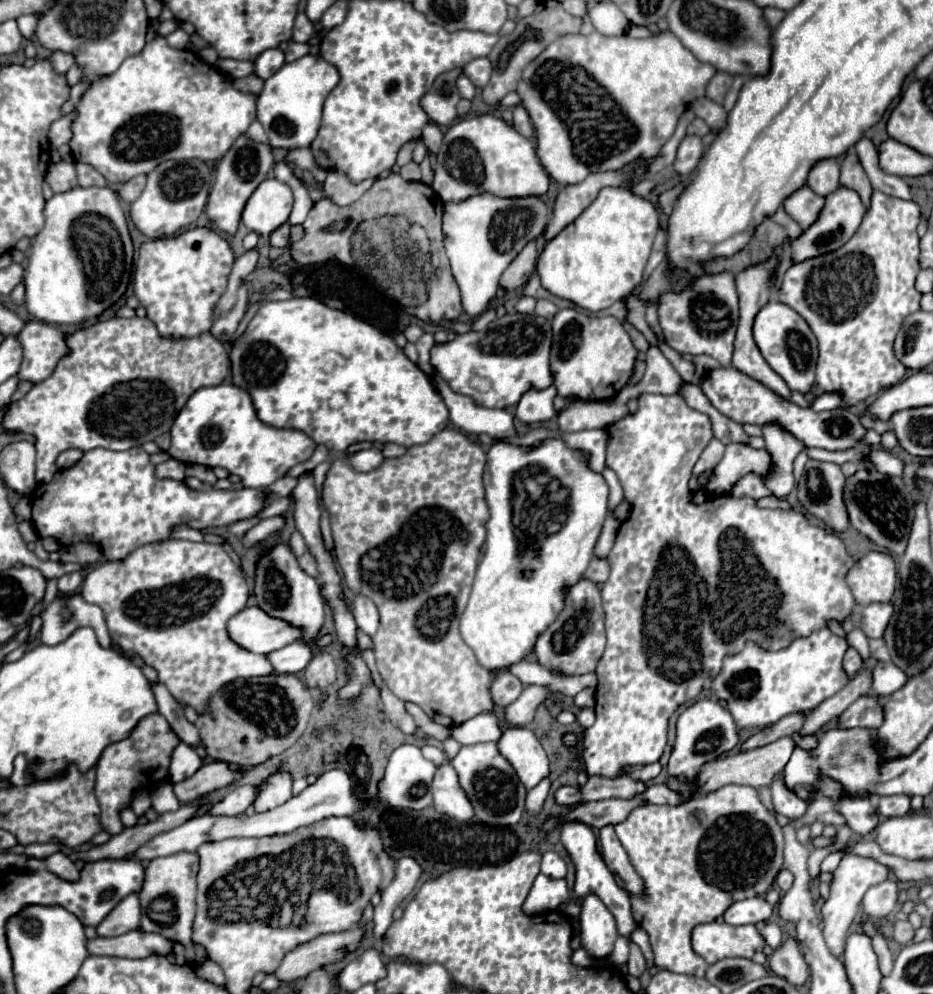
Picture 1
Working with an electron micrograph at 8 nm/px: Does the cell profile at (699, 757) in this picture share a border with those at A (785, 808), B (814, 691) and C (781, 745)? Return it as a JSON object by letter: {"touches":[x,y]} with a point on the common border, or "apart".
{"A":"apart","B":{"touches":[733,718]},"C":{"touches":[706,765]}}

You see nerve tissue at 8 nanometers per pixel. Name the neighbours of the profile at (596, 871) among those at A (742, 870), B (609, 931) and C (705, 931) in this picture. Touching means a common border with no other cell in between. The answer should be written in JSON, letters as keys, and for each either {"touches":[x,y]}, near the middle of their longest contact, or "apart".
{"A":{"touches":[631,911]},"B":{"touches":[606,907]},"C":"apart"}

